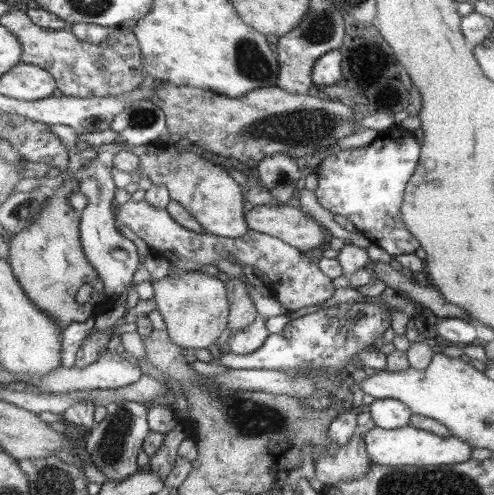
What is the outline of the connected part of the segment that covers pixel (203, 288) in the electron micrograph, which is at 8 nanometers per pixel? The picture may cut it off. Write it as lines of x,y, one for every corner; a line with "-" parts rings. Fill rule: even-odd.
190,272
180,276
164,277
152,281
155,309
159,310
166,323
166,332
174,344
192,352
198,348
207,348
216,342
226,324
229,324
226,284
217,277
202,272

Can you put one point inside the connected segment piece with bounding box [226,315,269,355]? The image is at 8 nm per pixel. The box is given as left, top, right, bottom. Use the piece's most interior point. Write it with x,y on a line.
248,340

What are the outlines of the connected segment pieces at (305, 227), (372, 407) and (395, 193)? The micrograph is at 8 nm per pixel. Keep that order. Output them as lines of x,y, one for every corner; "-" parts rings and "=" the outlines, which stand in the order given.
287,205
255,206
246,211
245,220
252,230
279,237
305,254
324,242
327,231
304,210
=
374,399
366,406
376,427
386,430
404,428
412,423
413,411
401,400
=
394,126
379,135
366,147
350,147
325,157
317,167
318,187
315,190
319,203
336,215
348,218
357,232
362,232
373,244
386,250
392,256
414,253
421,247
420,241
406,228
405,221
400,218
402,196
405,196
406,182
417,170
418,156
421,156
420,144
401,126

